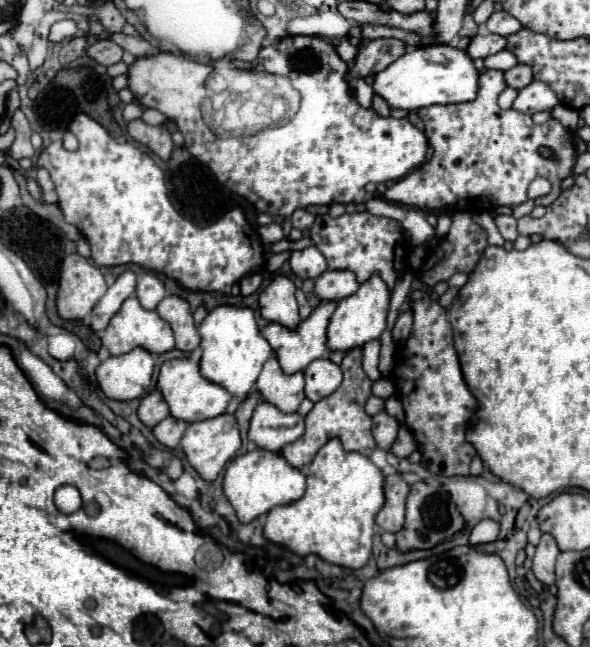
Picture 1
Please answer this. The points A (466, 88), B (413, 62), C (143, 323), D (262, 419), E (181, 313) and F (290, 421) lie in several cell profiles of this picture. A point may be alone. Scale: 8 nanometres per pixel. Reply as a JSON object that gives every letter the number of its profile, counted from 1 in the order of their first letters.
{"A":1,"B":1,"C":2,"D":3,"E":4,"F":3}

